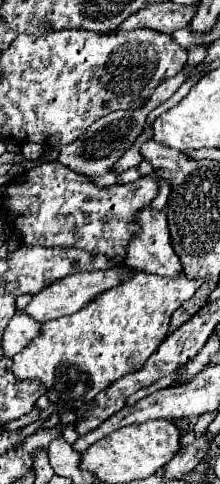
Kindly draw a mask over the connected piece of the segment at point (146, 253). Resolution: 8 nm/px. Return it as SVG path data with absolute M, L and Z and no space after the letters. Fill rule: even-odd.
M146 205L136 213L136 223L140 225L140 231L130 239L130 243L126 247L124 265L128 269L134 269L134 271L166 275L166 277L174 277L174 275L182 273L182 265L180 265L180 261L178 261L178 257L176 257L176 253L174 253L174 249L170 245L166 213L164 211L156 211L150 205Z

